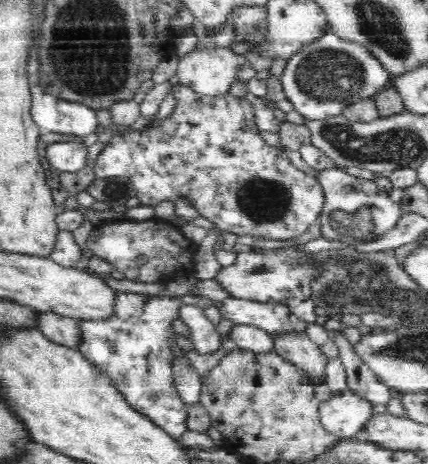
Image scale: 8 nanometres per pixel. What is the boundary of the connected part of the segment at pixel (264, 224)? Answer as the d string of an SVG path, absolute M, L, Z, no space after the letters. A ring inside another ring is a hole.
M182 84L174 85L170 93L176 103L174 103L174 108L164 119L160 119L156 125L145 128L144 131L132 131L124 136L110 139L93 163L96 177L100 179L112 179L112 177L129 179L136 189L137 197L142 206L155 208L162 203L170 203L174 206L178 205L178 203L188 203L190 207L194 207L200 213L200 218L203 218L206 224L215 224L215 227L218 227L222 232L228 231L228 233L237 235L276 239L276 241L292 239L292 237L298 237L298 235L306 233L306 229L316 222L321 213L323 213L325 196L321 181L318 180L318 177L312 171L304 172L292 165L292 161L290 161L287 153L282 149L270 147L264 141L264 137L262 137L262 133L260 133L256 124L254 115L255 105L247 97L237 97L230 92L220 94L219 96L201 95L192 87Z

